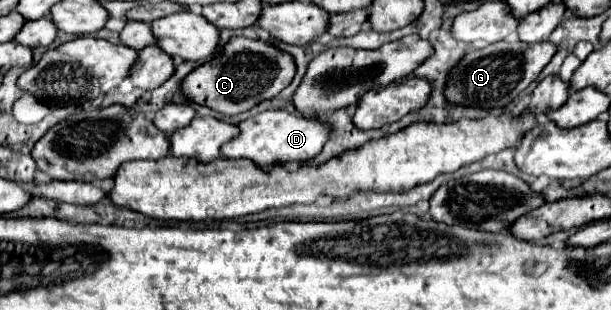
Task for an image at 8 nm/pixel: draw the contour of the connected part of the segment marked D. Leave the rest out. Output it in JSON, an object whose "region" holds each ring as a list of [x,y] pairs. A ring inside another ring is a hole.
{"region":[[[285,109],[257,113],[255,117],[241,121],[239,129],[239,137],[235,141],[225,143],[225,149],[221,149],[221,153],[231,159],[253,159],[261,169],[271,169],[275,163],[289,165],[293,161],[301,163],[315,159],[321,153],[323,145],[329,141],[333,131],[329,123],[323,123],[315,117],[303,117],[301,113],[289,113]]]}

